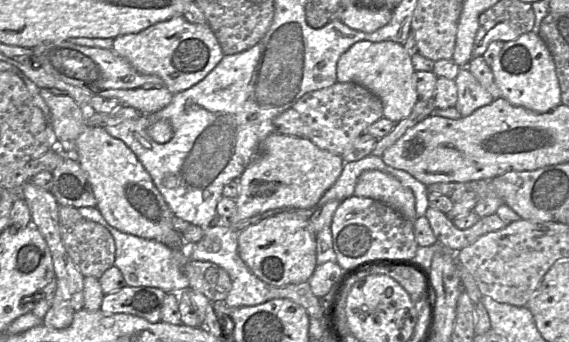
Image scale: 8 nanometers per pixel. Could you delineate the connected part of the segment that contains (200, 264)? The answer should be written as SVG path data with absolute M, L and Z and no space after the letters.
M189 260L183 272L190 288L201 292L211 302L224 301L232 288L227 271L212 262Z

